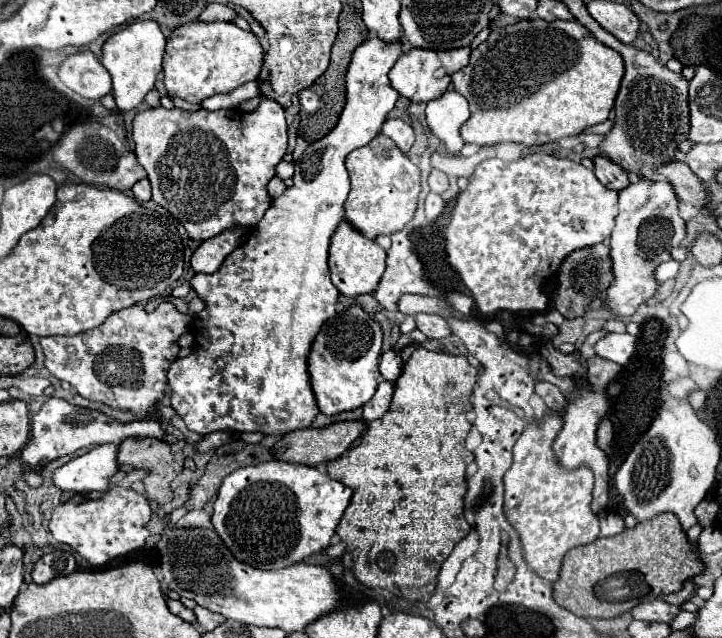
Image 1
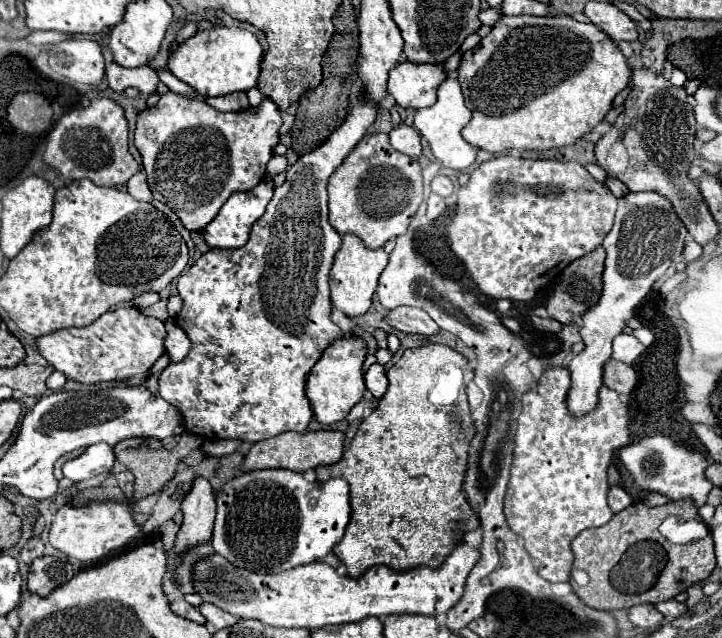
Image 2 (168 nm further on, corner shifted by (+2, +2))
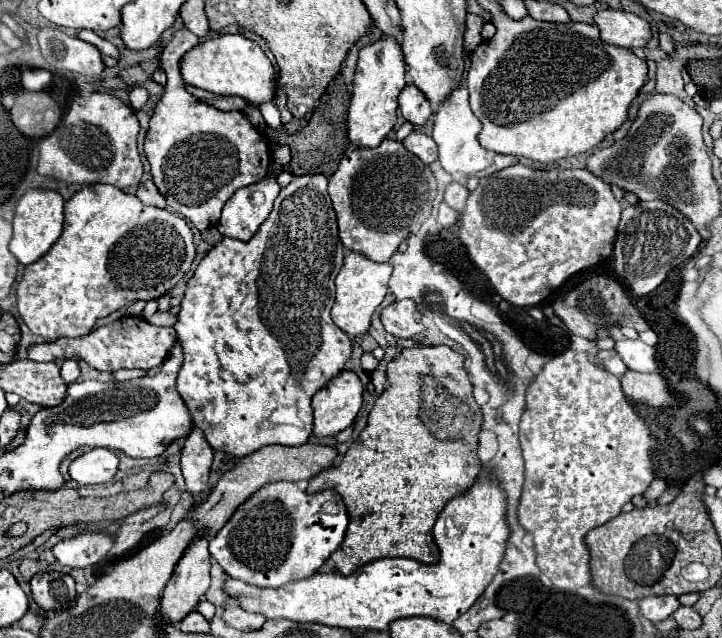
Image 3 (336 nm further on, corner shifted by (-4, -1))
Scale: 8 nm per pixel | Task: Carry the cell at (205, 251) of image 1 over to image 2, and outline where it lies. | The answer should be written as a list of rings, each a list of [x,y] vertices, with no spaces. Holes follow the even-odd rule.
[[[267,177],[251,191],[233,193],[217,217],[205,227],[203,237],[209,247],[235,249],[247,243],[253,223],[265,213],[273,197],[273,181]]]

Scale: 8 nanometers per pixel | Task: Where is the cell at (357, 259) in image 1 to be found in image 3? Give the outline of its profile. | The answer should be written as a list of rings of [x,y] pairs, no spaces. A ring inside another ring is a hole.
[[[347,252],[341,272],[335,278],[335,304],[331,310],[333,322],[349,336],[359,336],[369,330],[371,316],[377,310],[377,306],[383,302],[387,294],[387,280],[393,272],[393,266],[389,262],[379,264],[369,260],[367,256],[359,256],[359,252]]]

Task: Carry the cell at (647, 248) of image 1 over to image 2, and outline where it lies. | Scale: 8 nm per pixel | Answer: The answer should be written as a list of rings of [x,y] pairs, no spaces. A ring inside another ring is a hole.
[[[627,193],[619,199],[615,225],[603,241],[607,251],[603,293],[599,303],[581,317],[585,351],[575,355],[569,363],[571,389],[567,405],[573,415],[581,417],[597,405],[597,391],[603,385],[603,367],[611,359],[613,337],[623,331],[627,321],[635,316],[636,308],[645,300],[645,295],[651,291],[653,283],[667,271],[671,261],[681,255],[685,237],[687,229],[665,197],[659,197],[657,193]]]

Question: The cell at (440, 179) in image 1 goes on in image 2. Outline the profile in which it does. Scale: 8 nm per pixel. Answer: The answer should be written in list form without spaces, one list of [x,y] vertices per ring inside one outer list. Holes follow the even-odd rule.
[[[437,175],[433,181],[431,181],[431,189],[433,193],[441,195],[441,197],[449,197],[453,193],[453,183],[447,175]]]

